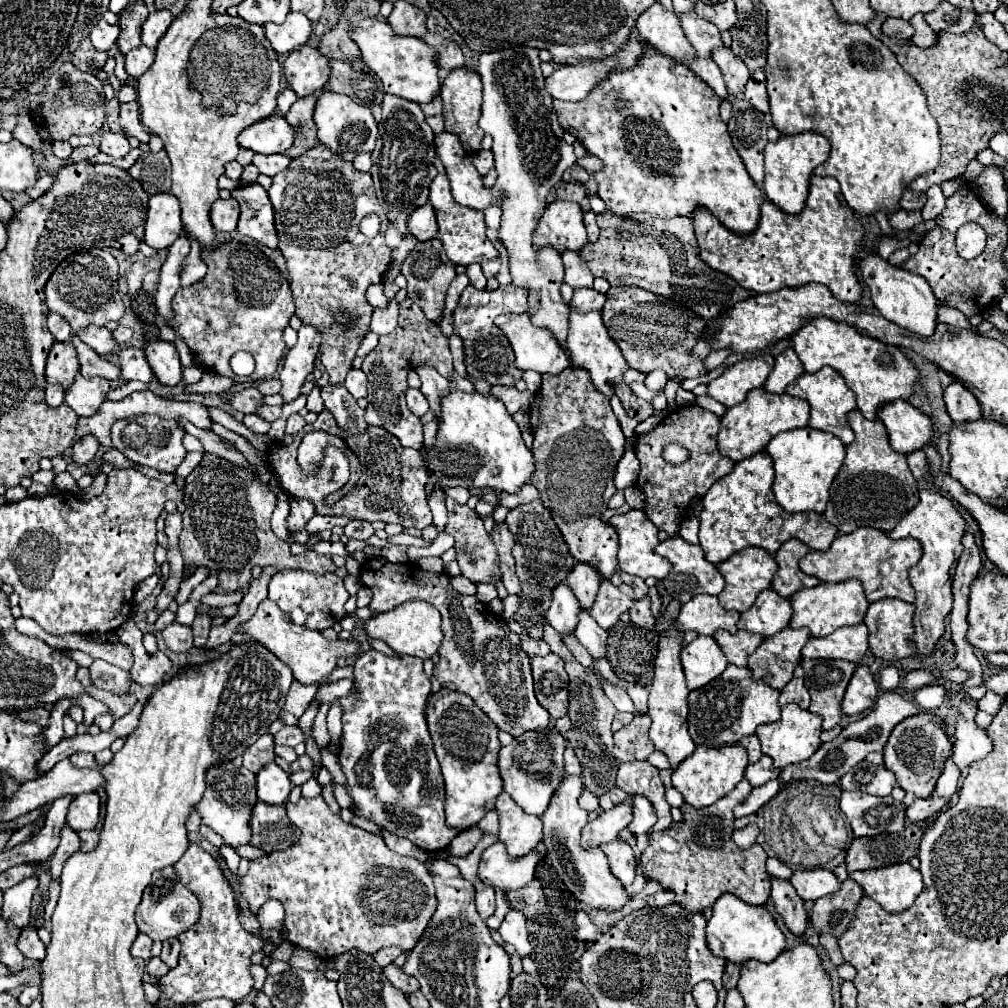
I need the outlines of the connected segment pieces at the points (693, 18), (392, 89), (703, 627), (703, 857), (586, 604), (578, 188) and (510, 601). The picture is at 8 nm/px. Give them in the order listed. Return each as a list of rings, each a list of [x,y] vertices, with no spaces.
[[[678,12],[678,18],[680,18],[680,26],[684,28],[688,42],[694,46],[698,56],[710,58],[710,52],[716,46],[722,46],[720,30],[714,24],[698,18],[694,12]]]
[[[366,18],[360,24],[352,26],[350,38],[358,44],[360,56],[366,62],[368,70],[380,78],[382,90],[386,94],[394,94],[416,104],[430,102],[438,94],[440,78],[434,48],[426,46],[420,38],[398,36],[388,22],[376,18]]]
[[[698,594],[690,602],[682,604],[680,616],[676,620],[676,630],[678,632],[694,630],[706,636],[712,636],[712,632],[716,630],[728,630],[730,634],[734,634],[738,630],[736,628],[738,618],[740,614],[732,610],[724,610],[718,604],[716,596]]]
[[[742,780],[732,792],[708,808],[696,810],[682,806],[682,822],[672,824],[664,832],[650,832],[648,848],[640,856],[644,878],[656,880],[660,886],[676,894],[676,904],[688,912],[706,912],[724,892],[734,894],[752,906],[764,906],[770,898],[770,874],[766,872],[766,852],[760,846],[742,850],[734,844],[734,804],[740,804],[752,786]]]
[[[576,564],[574,570],[568,576],[568,588],[574,592],[574,596],[580,602],[582,610],[590,610],[596,598],[596,592],[600,588],[598,572],[590,568],[588,564]]]
[[[562,182],[558,186],[558,190],[556,190],[556,198],[580,204],[586,198],[586,186],[584,184],[576,184],[576,182]]]
[[[509,594],[504,600],[504,615],[508,620],[514,620],[514,614],[520,605],[520,599],[517,595]]]

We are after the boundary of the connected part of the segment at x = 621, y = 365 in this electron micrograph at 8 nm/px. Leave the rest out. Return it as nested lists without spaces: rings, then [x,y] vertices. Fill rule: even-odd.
[[[570,312],[570,334],[568,334],[568,350],[572,354],[572,366],[584,368],[590,374],[592,384],[606,396],[614,396],[614,384],[622,382],[622,372],[628,368],[628,364],[622,358],[622,352],[618,352],[618,346],[614,340],[610,340],[600,312]]]

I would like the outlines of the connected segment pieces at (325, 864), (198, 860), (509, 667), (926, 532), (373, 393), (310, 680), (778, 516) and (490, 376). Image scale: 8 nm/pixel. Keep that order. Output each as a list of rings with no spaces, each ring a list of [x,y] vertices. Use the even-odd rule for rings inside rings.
[[[322,796],[300,798],[296,804],[286,802],[286,814],[294,826],[302,830],[298,842],[284,852],[270,852],[262,858],[250,860],[248,874],[240,880],[240,892],[248,902],[252,914],[258,914],[268,898],[282,902],[284,906],[284,930],[286,938],[304,950],[316,952],[320,958],[330,960],[344,952],[358,950],[374,954],[386,946],[398,946],[410,952],[418,942],[418,936],[426,930],[426,924],[436,908],[434,884],[426,864],[400,856],[384,844],[378,834],[366,832],[344,822],[334,814]]]
[[[190,844],[184,856],[174,864],[182,884],[186,884],[202,904],[202,916],[192,930],[178,936],[182,950],[180,962],[166,976],[160,978],[160,992],[174,1004],[192,1004],[208,998],[242,1000],[252,992],[254,978],[250,974],[250,956],[264,946],[264,938],[248,934],[238,922],[232,890],[222,876],[218,862],[200,846]]]
[[[374,558],[362,572],[362,582],[374,596],[368,608],[376,614],[396,608],[408,600],[424,600],[432,604],[442,616],[442,644],[438,648],[440,662],[434,664],[434,676],[442,688],[462,692],[478,704],[498,730],[518,738],[524,732],[540,732],[548,728],[550,714],[542,708],[534,696],[530,658],[520,648],[516,634],[490,612],[490,608],[478,602],[474,596],[464,596],[450,588],[446,574],[432,574],[420,570],[416,564],[392,564],[384,558]]]
[[[920,490],[920,502],[888,532],[890,538],[914,538],[922,546],[922,558],[914,568],[910,568],[910,584],[916,592],[916,614],[914,614],[914,634],[916,644],[914,654],[926,658],[934,652],[936,642],[944,634],[944,620],[952,610],[952,576],[950,570],[962,554],[964,520],[958,514],[954,502],[936,490]]]
[[[404,300],[400,304],[400,316],[398,316],[398,328],[394,334],[390,336],[380,336],[380,342],[376,346],[374,352],[370,352],[364,358],[362,370],[368,376],[368,408],[366,408],[366,422],[370,426],[380,426],[384,430],[388,430],[392,436],[396,436],[400,440],[402,446],[420,450],[424,446],[424,438],[422,438],[422,422],[418,416],[414,416],[408,408],[406,408],[406,376],[412,368],[416,368],[418,364],[430,364],[432,368],[436,368],[442,376],[446,376],[450,384],[450,390],[456,390],[452,384],[451,374],[454,372],[452,366],[452,354],[448,348],[448,340],[446,336],[440,332],[440,326],[436,322],[426,320],[424,312],[412,302],[412,300]]]
[[[264,600],[262,604],[258,604],[258,610],[250,616],[250,620],[240,624],[238,632],[248,634],[254,642],[262,644],[278,660],[288,664],[292,668],[294,680],[300,684],[324,684],[326,678],[330,676],[330,672],[336,668],[336,660],[340,656],[348,658],[348,656],[356,656],[360,652],[358,642],[350,642],[350,640],[332,642],[332,640],[326,640],[320,632],[294,624],[272,600]]]
[[[764,452],[754,454],[734,466],[734,470],[712,484],[708,494],[702,498],[702,512],[700,512],[700,546],[706,554],[706,560],[712,564],[720,564],[722,560],[730,558],[732,554],[756,546],[764,548],[768,554],[774,554],[780,544],[790,538],[798,538],[810,550],[828,550],[834,542],[838,528],[828,524],[822,514],[814,512],[798,512],[790,514],[778,506],[772,492],[772,460]]]
[[[514,284],[500,286],[494,292],[476,290],[468,286],[454,310],[454,332],[464,340],[466,350],[466,370],[472,378],[484,378],[488,384],[504,384],[514,386],[522,378],[522,370],[514,368],[514,352],[510,344],[506,344],[506,336],[494,328],[494,318],[506,312],[526,312],[526,290]]]

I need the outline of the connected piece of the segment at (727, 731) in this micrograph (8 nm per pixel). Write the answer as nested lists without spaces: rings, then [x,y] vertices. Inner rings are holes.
[[[728,664],[728,668],[710,684],[692,690],[688,696],[688,732],[694,744],[722,746],[736,744],[740,738],[754,734],[756,726],[780,720],[780,692],[768,684],[754,682],[750,670]]]

